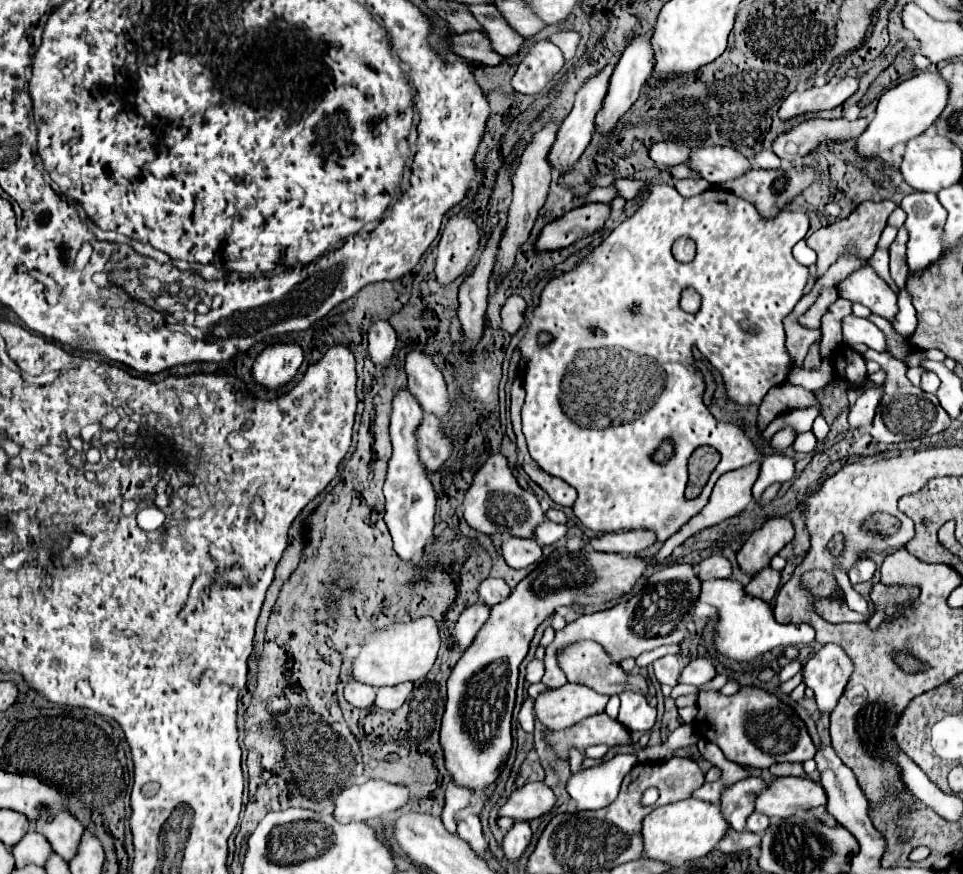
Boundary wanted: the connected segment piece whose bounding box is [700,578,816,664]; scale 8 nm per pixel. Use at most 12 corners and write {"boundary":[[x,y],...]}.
{"boundary":[[734,580],[702,584],[718,612],[714,648],[750,664],[814,642],[808,624],[778,624]]}

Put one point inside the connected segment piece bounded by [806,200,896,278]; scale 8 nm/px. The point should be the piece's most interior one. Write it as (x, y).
(857, 234)

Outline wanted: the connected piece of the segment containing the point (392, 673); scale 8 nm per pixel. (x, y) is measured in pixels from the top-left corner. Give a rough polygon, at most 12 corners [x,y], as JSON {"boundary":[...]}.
{"boundary":[[434,618],[390,624],[362,644],[352,678],[396,686],[426,676]]}

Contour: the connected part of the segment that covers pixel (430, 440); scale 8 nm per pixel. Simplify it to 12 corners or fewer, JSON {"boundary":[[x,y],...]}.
{"boundary":[[424,412],[416,428],[418,454],[430,472],[452,452],[438,418]]}

